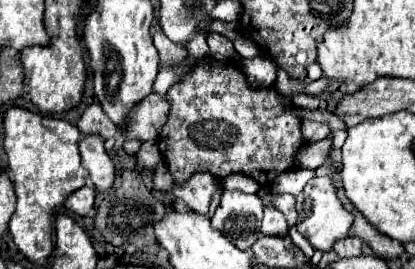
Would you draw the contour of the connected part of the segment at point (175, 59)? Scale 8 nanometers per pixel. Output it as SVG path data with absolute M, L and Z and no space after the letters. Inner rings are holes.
M156 31L154 33L154 45L160 53L160 61L170 65L170 63L180 63L188 57L188 53L184 53L184 49L180 49L180 45L168 41L168 37L164 37L162 31Z

